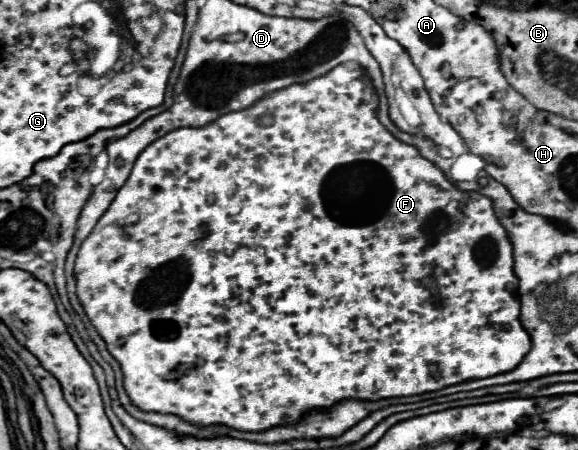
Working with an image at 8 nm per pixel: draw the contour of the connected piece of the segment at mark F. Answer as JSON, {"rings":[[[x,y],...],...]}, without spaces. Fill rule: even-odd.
{"rings":[[[339,66],[339,68],[333,68],[329,74],[325,74],[321,78],[315,78],[315,80],[311,80],[307,84],[295,84],[295,86],[289,86],[285,90],[273,92],[271,96],[259,100],[251,108],[245,108],[241,112],[229,112],[229,114],[217,118],[215,122],[211,122],[211,124],[207,124],[203,128],[179,128],[179,130],[173,130],[173,132],[161,136],[159,140],[155,140],[153,144],[149,144],[139,154],[135,166],[131,170],[131,180],[127,180],[117,190],[115,200],[111,202],[107,212],[99,218],[99,222],[95,224],[89,238],[81,244],[81,250],[79,250],[77,260],[75,260],[77,296],[79,296],[81,304],[83,304],[89,320],[93,322],[97,332],[107,342],[107,350],[113,354],[115,360],[119,360],[119,364],[123,368],[123,376],[125,376],[127,394],[131,396],[131,402],[137,408],[149,410],[149,412],[175,412],[177,416],[183,416],[183,420],[193,422],[193,424],[203,424],[203,426],[207,426],[207,424],[225,424],[225,426],[231,426],[231,428],[237,428],[237,430],[259,432],[259,430],[267,430],[267,428],[273,428],[273,426],[279,426],[279,424],[295,424],[311,408],[329,408],[331,404],[335,404],[339,400],[349,400],[349,398],[355,398],[355,400],[381,400],[381,398],[413,396],[423,394],[423,392],[433,392],[433,390],[441,390],[445,386],[459,384],[459,382],[465,382],[465,380],[487,378],[487,376],[493,376],[493,374],[509,372],[523,360],[523,356],[531,348],[531,338],[529,338],[529,334],[523,330],[523,326],[519,322],[519,294],[517,294],[517,276],[513,272],[511,242],[509,242],[509,238],[505,234],[505,228],[495,218],[491,200],[485,198],[479,192],[461,192],[459,188],[455,188],[435,164],[431,164],[429,160],[425,160],[417,152],[415,146],[407,146],[407,144],[395,140],[381,126],[375,112],[377,112],[377,94],[373,90],[371,80],[365,76],[365,72],[363,70],[347,70],[345,66]],[[103,224],[117,224],[117,232],[115,234],[103,234],[103,230],[101,230]]]}

